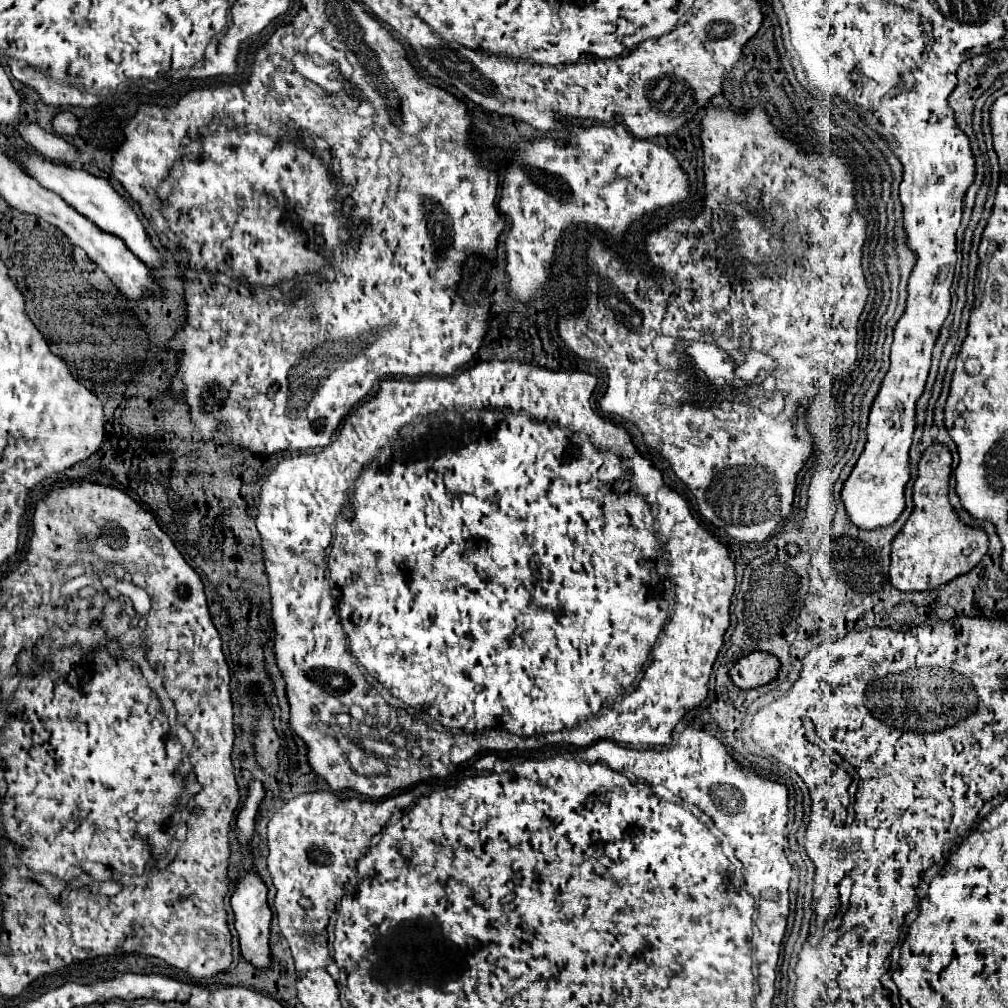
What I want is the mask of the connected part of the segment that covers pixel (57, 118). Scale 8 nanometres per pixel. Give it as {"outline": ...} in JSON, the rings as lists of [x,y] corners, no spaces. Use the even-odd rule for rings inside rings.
{"outline":[[[60,111],[52,117],[52,127],[54,127],[54,133],[56,135],[76,135],[78,131],[78,119],[68,113],[68,111]]]}

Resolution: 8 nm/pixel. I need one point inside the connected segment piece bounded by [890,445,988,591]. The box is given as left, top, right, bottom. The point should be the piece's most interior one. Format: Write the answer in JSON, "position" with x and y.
{"position":[934,547]}

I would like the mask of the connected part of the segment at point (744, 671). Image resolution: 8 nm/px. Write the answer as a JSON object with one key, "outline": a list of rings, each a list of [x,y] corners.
{"outline":[[[754,651],[744,655],[734,663],[730,669],[732,683],[740,689],[754,689],[760,685],[766,685],[778,677],[780,661],[772,653]]]}

